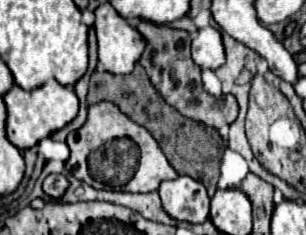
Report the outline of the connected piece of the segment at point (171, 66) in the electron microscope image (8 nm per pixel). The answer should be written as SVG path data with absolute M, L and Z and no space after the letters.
M140 22L136 28L146 40L146 50L140 56L140 66L146 70L150 82L162 94L162 98L166 98L166 102L170 102L170 106L174 106L182 116L192 118L192 120L202 122L212 128L222 128L236 120L238 102L234 96L232 96L232 100L230 100L230 96L214 98L204 90L200 68L192 60L192 40L186 30L178 30L178 28L170 28L170 26L156 26L152 22Z

